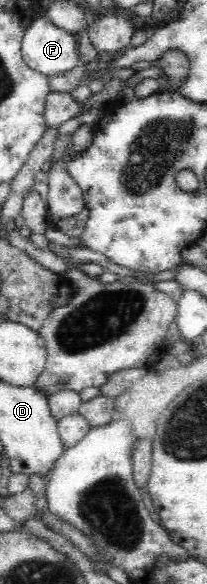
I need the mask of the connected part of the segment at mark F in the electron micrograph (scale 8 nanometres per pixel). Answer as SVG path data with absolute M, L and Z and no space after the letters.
M37 18L21 36L21 54L29 68L57 76L78 65L73 34L55 26L51 19Z

